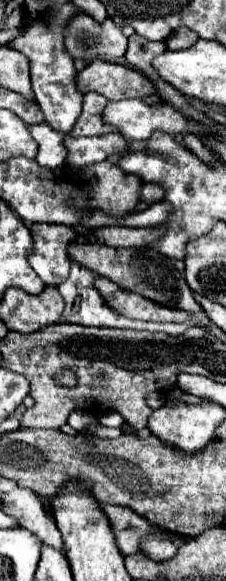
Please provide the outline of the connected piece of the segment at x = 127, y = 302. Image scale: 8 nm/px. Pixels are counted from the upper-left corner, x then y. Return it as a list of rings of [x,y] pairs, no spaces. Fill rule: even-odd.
[[[100,278],[96,286],[100,286],[100,294],[104,294],[104,300],[108,302],[108,306],[114,306],[114,310],[120,310],[120,314],[128,318],[156,320],[156,322],[186,322],[192,318],[192,314],[184,310],[174,310],[162,304],[156,304],[136,292],[124,290],[108,278]]]

